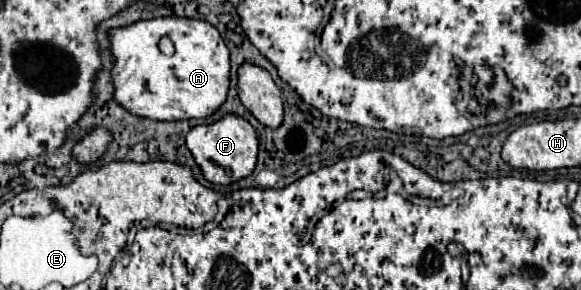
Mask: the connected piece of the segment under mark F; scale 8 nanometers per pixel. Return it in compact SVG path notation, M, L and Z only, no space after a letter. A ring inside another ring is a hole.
M228 114L220 118L214 124L208 126L194 126L188 136L186 136L186 146L192 152L196 164L200 166L204 178L212 184L224 184L228 186L230 182L238 182L246 176L250 176L256 168L256 154L258 154L258 138L250 122L236 114ZM224 170L232 170L232 178L226 178Z

